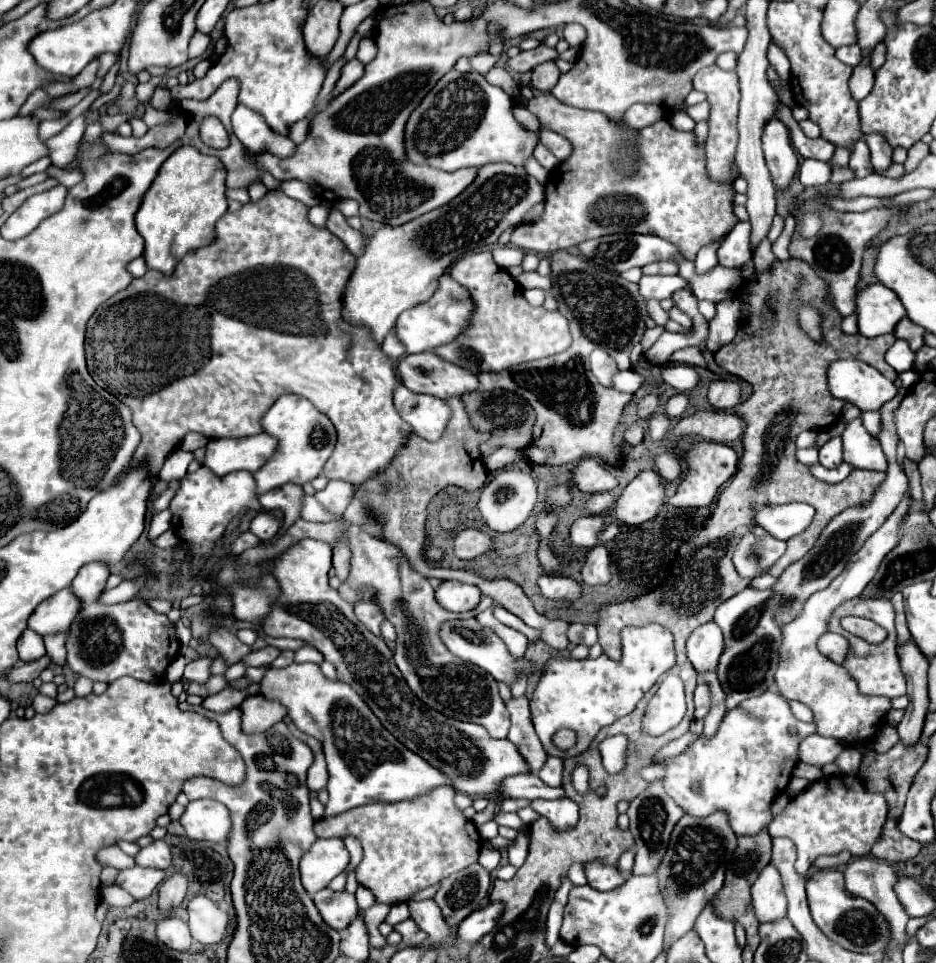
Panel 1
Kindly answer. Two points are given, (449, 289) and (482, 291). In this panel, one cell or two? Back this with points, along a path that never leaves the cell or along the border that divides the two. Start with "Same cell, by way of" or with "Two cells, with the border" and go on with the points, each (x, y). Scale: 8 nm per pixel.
Two cells, with the border (466, 330), (471, 326), (471, 321), (473, 321), (474, 299), (465, 286), (454, 280), (450, 273), (447, 273)

